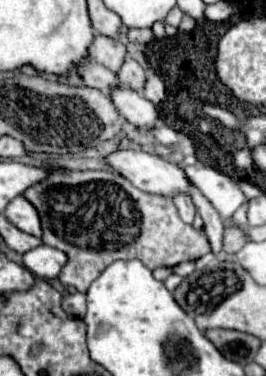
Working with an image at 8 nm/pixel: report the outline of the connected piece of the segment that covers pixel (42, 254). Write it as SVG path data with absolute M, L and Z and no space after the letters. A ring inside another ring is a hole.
M41 244L39 248L33 248L29 252L23 254L23 264L25 268L35 274L35 276L41 276L45 280L49 278L57 278L61 268L65 266L67 262L67 256L63 252L59 252L57 248L51 248L51 246L45 246Z

